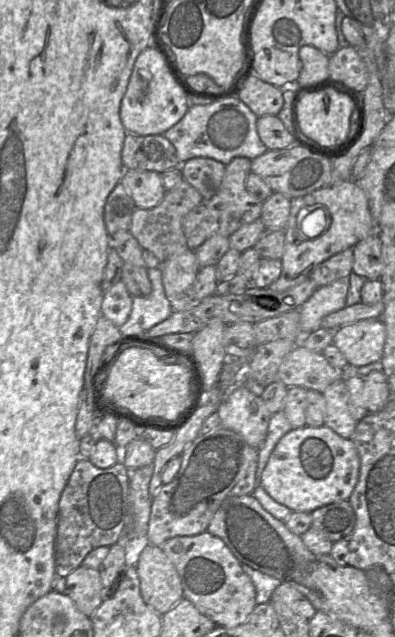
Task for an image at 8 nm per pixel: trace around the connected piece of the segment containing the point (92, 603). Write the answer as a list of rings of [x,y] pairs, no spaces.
[[[80,566],[66,576],[66,594],[80,612],[91,617],[104,600],[98,569]]]

